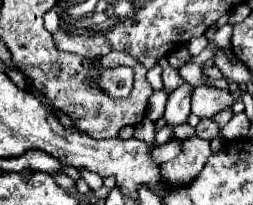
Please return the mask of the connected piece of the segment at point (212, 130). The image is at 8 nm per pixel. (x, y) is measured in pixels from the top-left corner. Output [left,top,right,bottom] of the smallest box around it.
[195,117,219,141]

